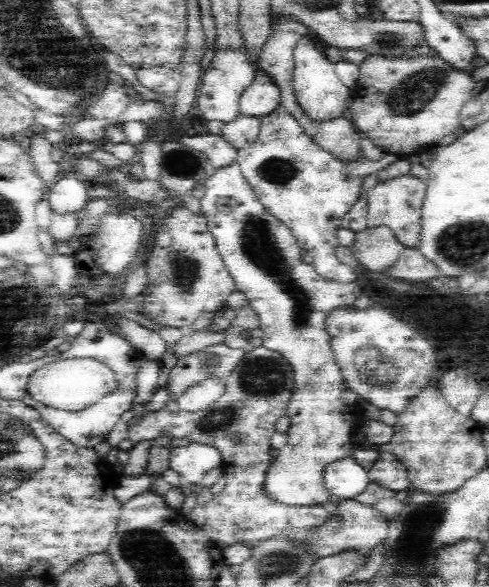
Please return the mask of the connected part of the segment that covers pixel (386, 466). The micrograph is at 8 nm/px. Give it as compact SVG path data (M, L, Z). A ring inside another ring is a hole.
M380 453L380 459L376 461L376 465L370 467L368 479L374 485L380 485L388 491L400 493L400 491L410 491L410 481L408 481L408 469L404 467L404 463L400 463L400 459L394 453Z

